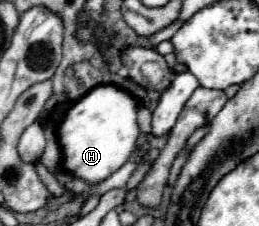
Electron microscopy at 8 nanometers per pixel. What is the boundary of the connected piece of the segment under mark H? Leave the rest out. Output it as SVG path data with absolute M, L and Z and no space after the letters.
M99 85L83 95L59 125L63 169L87 183L99 183L115 173L137 147L137 137L141 135L137 109L137 99L115 85Z

